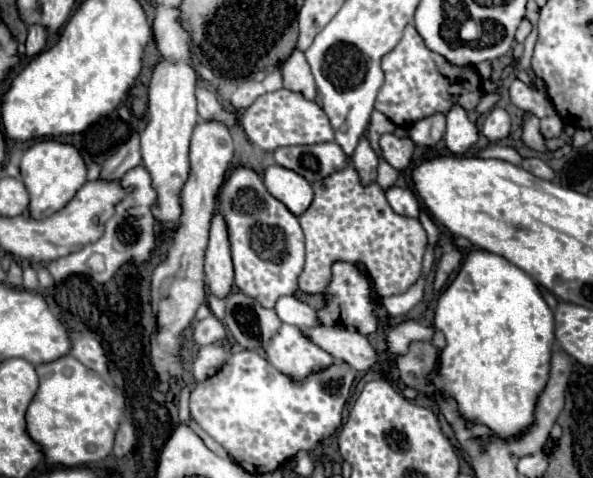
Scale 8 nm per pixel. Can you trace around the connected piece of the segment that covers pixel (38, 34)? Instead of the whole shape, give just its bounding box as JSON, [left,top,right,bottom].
[26,25,50,57]

